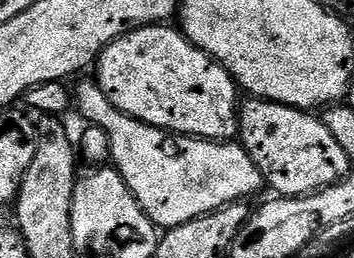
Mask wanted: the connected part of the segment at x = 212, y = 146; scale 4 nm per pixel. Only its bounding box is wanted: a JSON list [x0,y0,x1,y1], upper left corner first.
[73,78,265,229]

